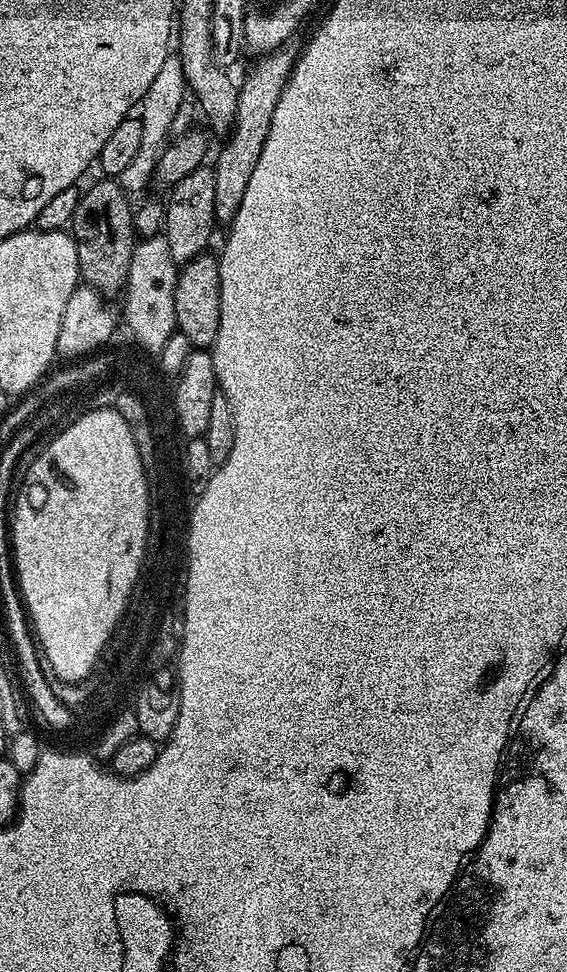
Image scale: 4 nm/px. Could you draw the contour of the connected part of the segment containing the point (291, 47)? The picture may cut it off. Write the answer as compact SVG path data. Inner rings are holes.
M289 42L273 52L263 53L260 60L240 80L236 98L236 112L231 117L232 133L224 144L224 149L216 156L214 163L214 216L221 225L231 225L234 214L238 214L238 206L242 202L242 194L246 194L246 182L250 182L250 174L254 174L254 166L258 166L258 154L262 154L262 146L266 142L266 134L270 134L270 122L274 118L274 106L282 98L282 90L288 84L292 67L300 54L301 45Z

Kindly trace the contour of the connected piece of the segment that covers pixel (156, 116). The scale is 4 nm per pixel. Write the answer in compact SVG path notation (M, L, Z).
M169 56L162 64L162 69L158 70L157 77L154 78L149 90L143 95L138 105L138 119L142 122L142 144L134 160L126 166L125 170L122 170L118 178L120 188L130 196L140 193L146 186L149 187L159 156L173 131L171 128L180 110L184 94L186 96L186 89L187 84L179 58Z

